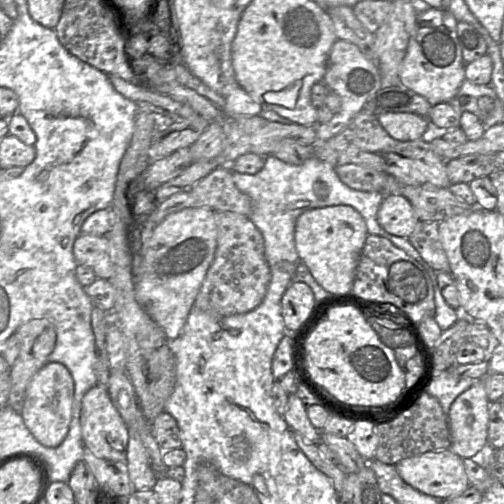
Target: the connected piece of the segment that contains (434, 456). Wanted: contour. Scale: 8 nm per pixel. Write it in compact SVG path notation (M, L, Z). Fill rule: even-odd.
M451 449L430 451L418 456L405 458L396 463L395 467L404 482L419 492L439 500L460 496L470 487L463 459Z

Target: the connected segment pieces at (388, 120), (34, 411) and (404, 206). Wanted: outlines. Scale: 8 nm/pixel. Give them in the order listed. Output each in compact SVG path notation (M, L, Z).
M388 112L378 116L385 131L399 141L415 141L423 138L429 129L429 120L412 113Z
M48 362L30 380L20 414L31 434L46 447L59 446L69 431L74 399L74 381L61 363Z
M393 194L384 197L377 213L377 221L387 233L408 238L420 220L407 198Z

